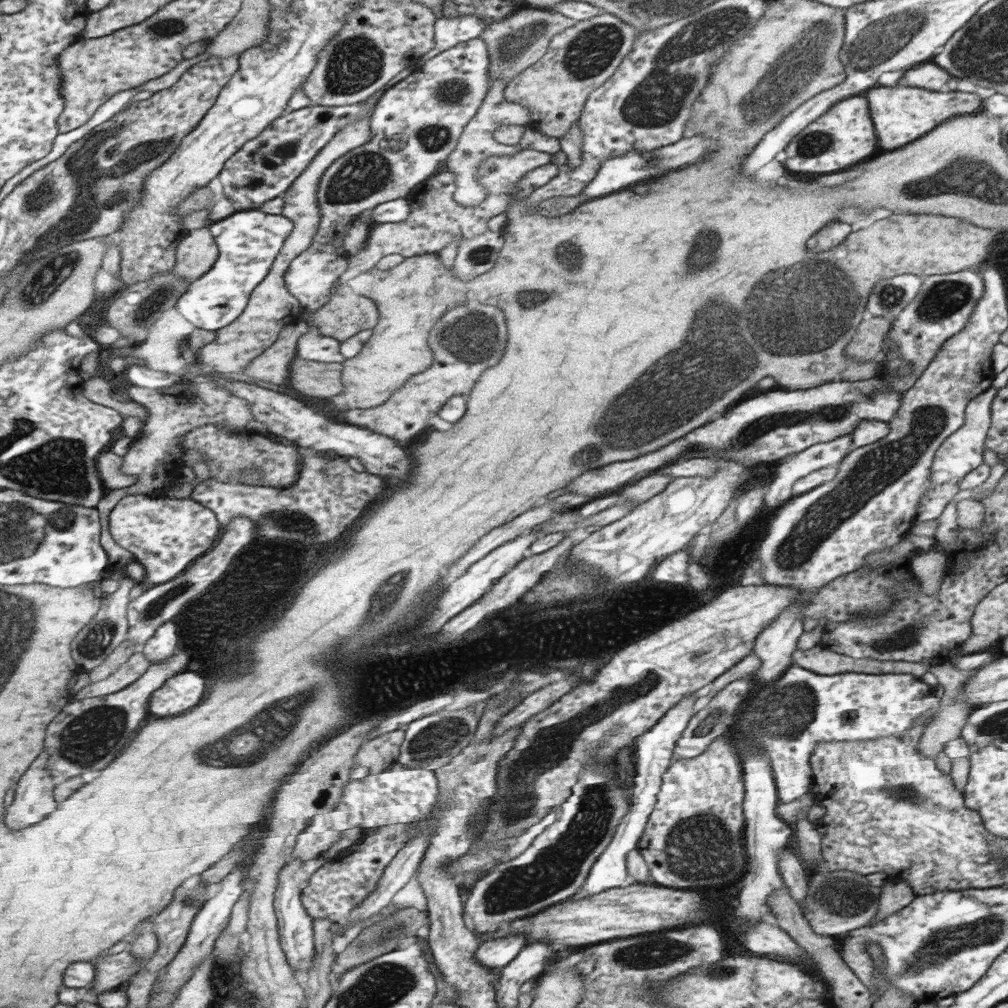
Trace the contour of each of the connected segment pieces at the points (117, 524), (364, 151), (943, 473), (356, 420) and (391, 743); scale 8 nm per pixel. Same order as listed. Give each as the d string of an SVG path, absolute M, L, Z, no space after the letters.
M127 496L111 514L111 536L121 546L137 556L145 568L145 582L165 584L183 574L189 564L205 556L223 532L221 520L213 508L197 500L173 500L153 496Z
M473 38L467 44L457 44L457 48L449 48L449 52L441 52L427 60L425 64L417 66L413 74L409 74L405 80L399 84L391 86L377 104L373 104L369 128L371 128L371 140L363 144L361 148L355 148L341 160L337 160L329 172L325 172L321 180L321 188L317 190L317 200L323 212L319 232L309 246L307 252L303 252L289 268L287 274L287 286L289 290L301 300L303 306L303 320L309 322L311 330L299 340L299 358L311 360L311 362L323 362L323 364L337 364L337 362L347 362L347 358L341 352L343 342L325 336L317 324L313 324L313 314L323 310L335 296L337 288L341 286L343 276L349 272L351 266L351 256L345 246L347 232L359 220L359 216L367 210L377 208L379 204L401 200L413 192L413 188L419 188L421 182L425 182L441 162L449 158L449 154L457 148L459 138L467 122L477 114L485 94L487 94L487 46L481 38Z
M991 388L987 392L981 392L981 396L975 396L967 406L965 426L959 432L953 432L953 436L949 436L949 440L941 442L939 452L935 454L935 464L933 464L933 474L931 474L933 490L929 492L929 496L921 498L915 520L935 520L945 510L951 496L959 492L959 480L965 480L965 476L969 476L971 470L981 466L981 462L983 462L981 450L983 450L983 444L987 440L987 430L989 430L989 410L991 410L991 400L995 396L993 392L995 390Z
M483 302L453 308L453 312L449 312L449 316L445 316L437 328L433 328L433 352L437 352L435 362L423 374L409 378L385 404L347 412L347 422L357 428L367 428L373 434L389 436L397 440L399 446L415 442L429 418L441 412L441 408L445 408L453 396L465 396L465 392L477 384L481 374L503 358L507 320L503 320L501 312L503 310L497 306L485 306Z
M393 730L387 734L381 734L377 738L369 738L355 754L353 768L363 766L369 770L369 774L381 774L393 764L397 764L401 754L401 744L405 740L403 730Z

